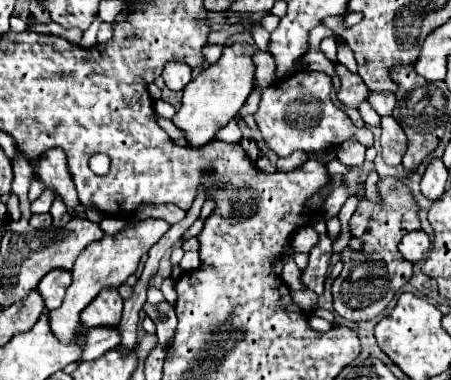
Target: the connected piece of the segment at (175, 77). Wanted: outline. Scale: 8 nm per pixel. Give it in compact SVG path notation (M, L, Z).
M168 62L166 68L164 68L164 72L162 72L162 78L166 82L166 88L178 92L178 90L184 90L184 86L192 80L190 74L192 74L190 66L178 64L178 62L176 64L174 62Z

